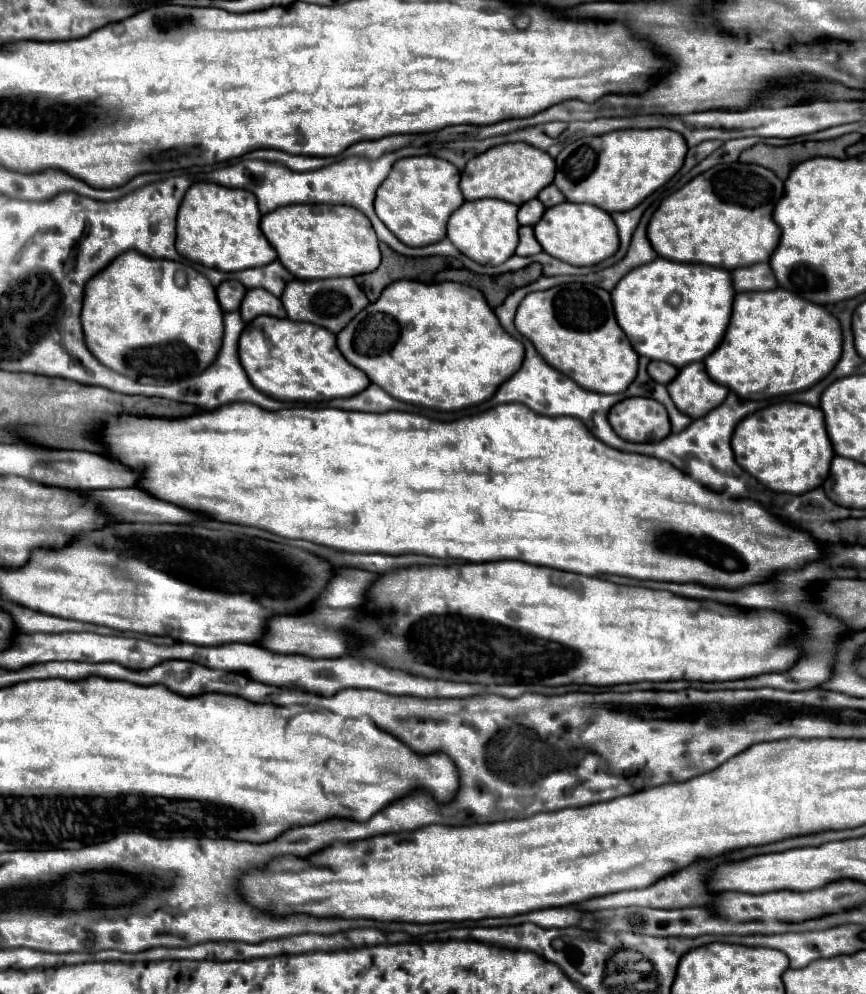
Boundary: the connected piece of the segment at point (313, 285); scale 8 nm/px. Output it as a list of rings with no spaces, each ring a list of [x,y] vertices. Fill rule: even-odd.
[[[326,278],[326,280],[292,280],[282,292],[282,304],[290,320],[312,322],[334,334],[338,334],[362,308],[368,306],[368,298],[358,288],[354,278]]]

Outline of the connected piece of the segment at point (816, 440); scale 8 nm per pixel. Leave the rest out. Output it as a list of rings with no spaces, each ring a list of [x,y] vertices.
[[[790,400],[770,404],[746,416],[746,420],[742,420],[734,432],[732,450],[734,450],[736,462],[746,472],[750,472],[754,478],[758,478],[764,486],[776,492],[790,492],[790,494],[804,494],[808,490],[822,486],[830,472],[830,460],[834,458],[834,452],[830,452],[830,440],[826,440],[826,426],[822,424],[822,410],[802,404],[802,402],[790,402]]]

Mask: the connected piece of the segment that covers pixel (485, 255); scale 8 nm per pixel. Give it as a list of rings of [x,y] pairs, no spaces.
[[[496,198],[464,202],[448,220],[448,238],[464,256],[472,258],[474,262],[498,266],[504,260],[508,260],[518,246],[516,212],[518,206]]]

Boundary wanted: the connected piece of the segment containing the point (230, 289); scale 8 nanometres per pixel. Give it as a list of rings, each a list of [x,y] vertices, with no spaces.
[[[226,280],[216,288],[216,294],[218,294],[218,302],[220,302],[222,310],[234,312],[240,308],[242,298],[246,294],[246,288],[238,280]]]

